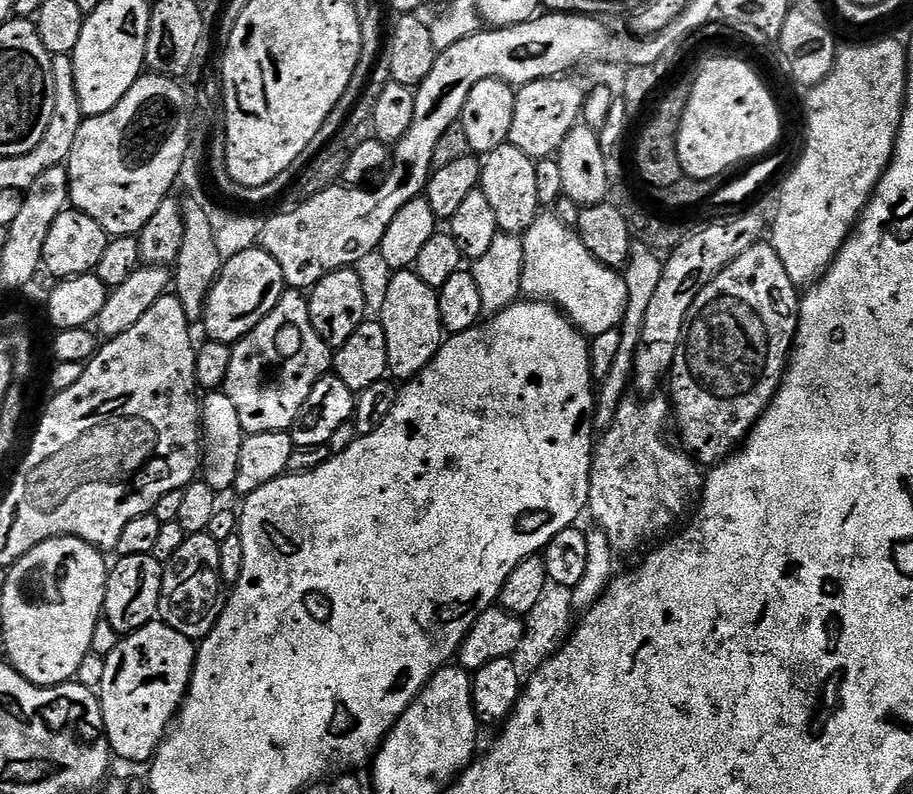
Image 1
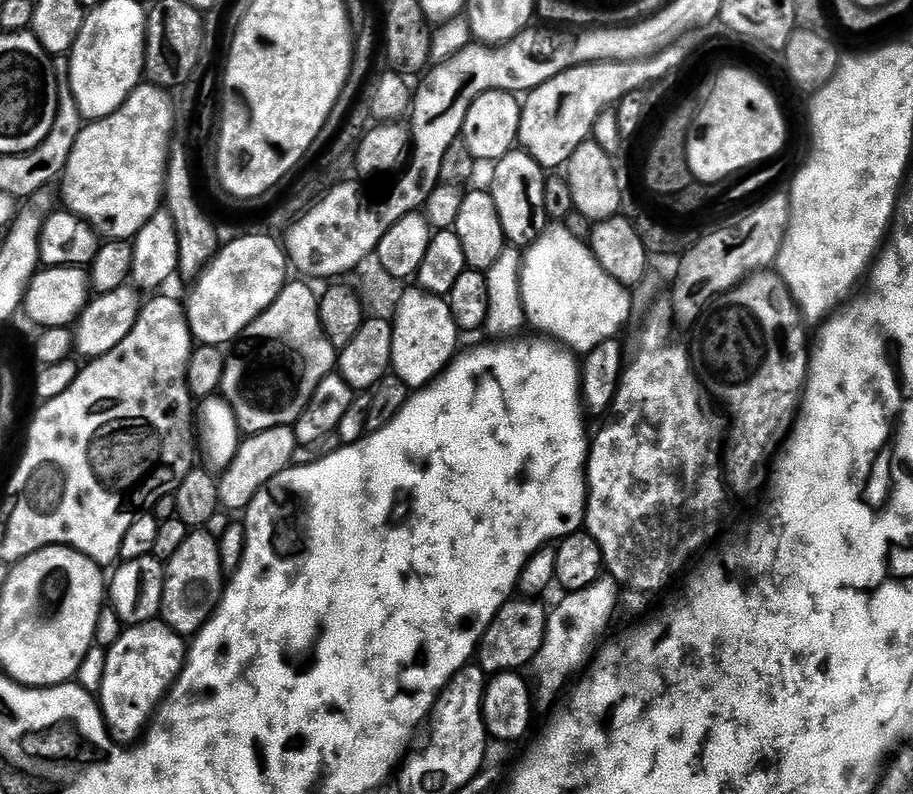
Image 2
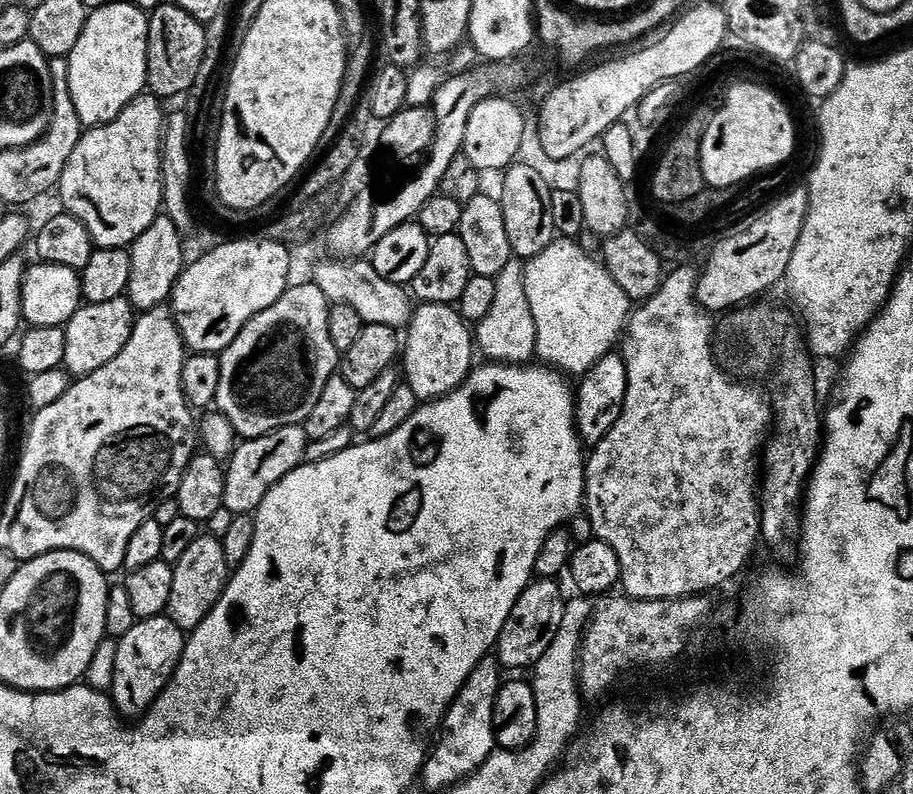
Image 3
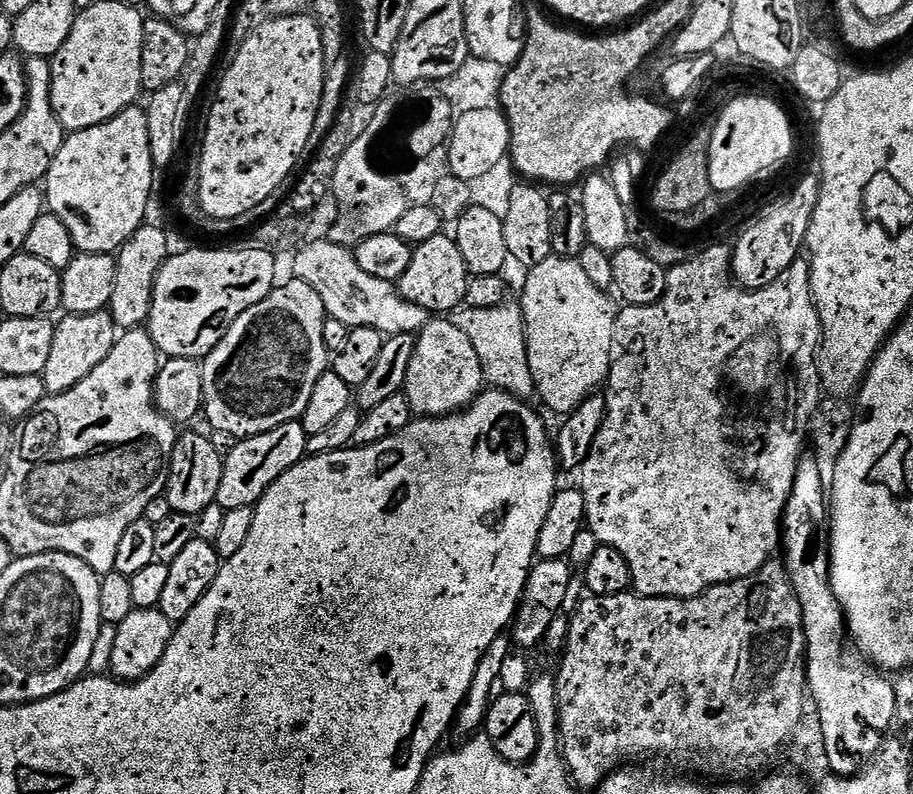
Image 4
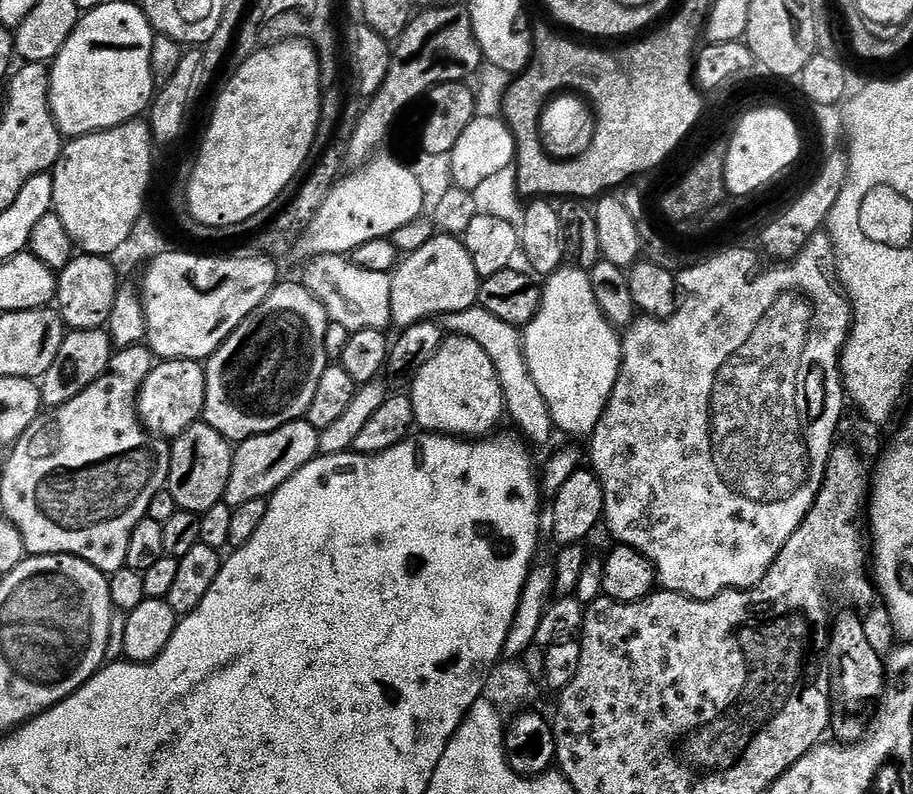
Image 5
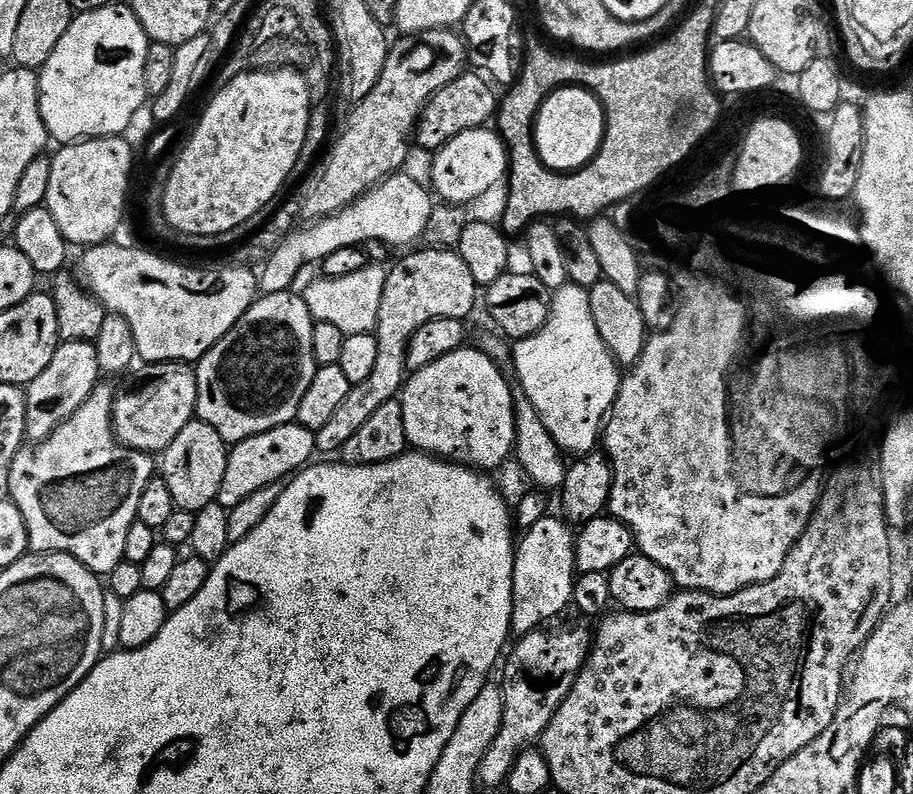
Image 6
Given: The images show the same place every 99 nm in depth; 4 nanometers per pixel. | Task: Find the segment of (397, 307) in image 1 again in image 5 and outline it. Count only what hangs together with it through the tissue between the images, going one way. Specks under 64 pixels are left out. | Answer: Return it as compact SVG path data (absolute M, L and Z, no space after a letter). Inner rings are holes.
M449 335L410 381L413 421L428 434L484 438L505 415L504 395L486 350L465 336Z

